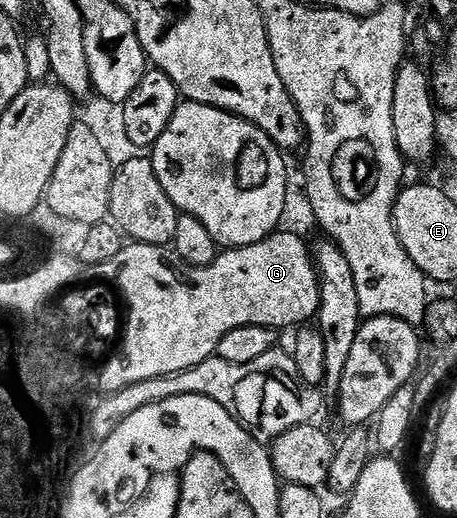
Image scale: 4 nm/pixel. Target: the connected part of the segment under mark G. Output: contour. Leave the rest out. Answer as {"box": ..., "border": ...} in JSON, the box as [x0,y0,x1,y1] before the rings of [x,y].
{"box":[104,230,321,387],"border":[[[277,230],[249,247],[221,250],[216,260],[205,267],[190,267],[172,257],[164,259],[165,248],[129,242],[118,257],[112,259],[111,266],[119,270],[126,298],[128,303],[132,303],[132,327],[128,327],[126,357],[109,369],[108,375],[104,375],[104,383],[108,383],[108,387],[129,387],[138,385],[138,381],[148,381],[148,375],[167,379],[170,375],[190,371],[216,355],[226,333],[246,325],[296,329],[315,320],[321,279],[314,270],[313,252],[304,243],[301,236]]]}

